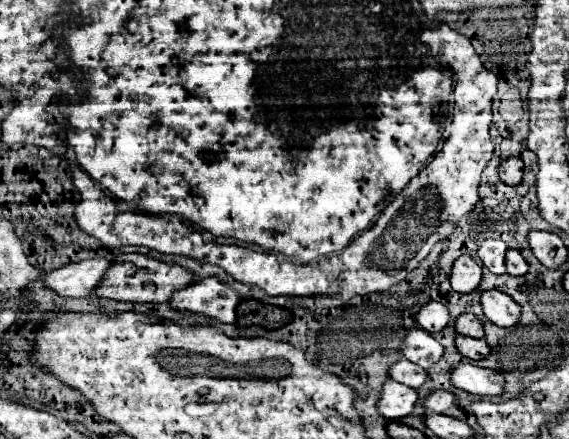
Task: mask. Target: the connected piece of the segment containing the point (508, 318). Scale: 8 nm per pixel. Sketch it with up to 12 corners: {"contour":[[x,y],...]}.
{"contour":[[482,291],[482,311],[498,327],[518,325],[520,305]]}

